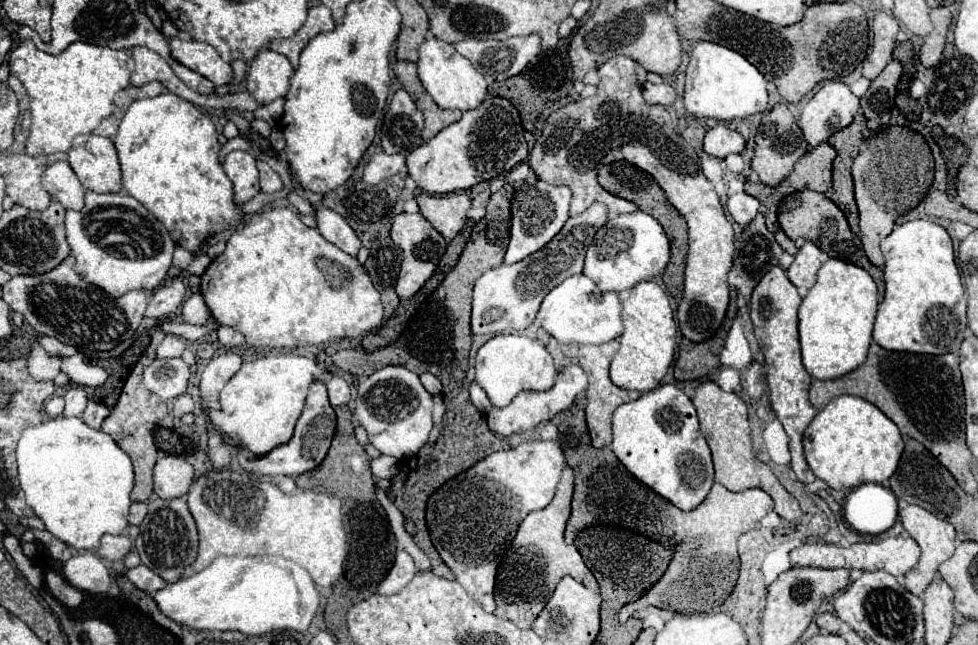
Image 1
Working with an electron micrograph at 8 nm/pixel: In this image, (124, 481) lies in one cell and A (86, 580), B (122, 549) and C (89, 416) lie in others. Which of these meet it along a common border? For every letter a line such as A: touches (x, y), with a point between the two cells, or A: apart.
A: touches (85, 550)
B: touches (110, 534)
C: touches (88, 425)

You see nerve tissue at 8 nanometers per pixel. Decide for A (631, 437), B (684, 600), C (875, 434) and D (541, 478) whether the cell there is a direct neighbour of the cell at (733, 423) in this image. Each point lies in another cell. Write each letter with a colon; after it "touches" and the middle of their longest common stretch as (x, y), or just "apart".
A: touches (704, 438)
B: touches (746, 489)
C: apart
D: apart

